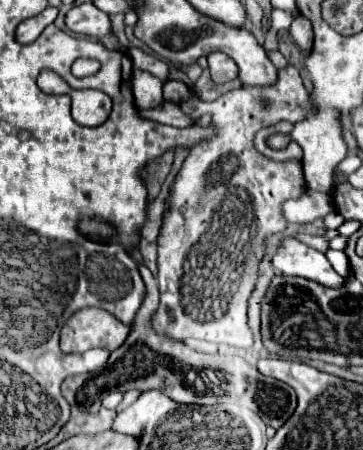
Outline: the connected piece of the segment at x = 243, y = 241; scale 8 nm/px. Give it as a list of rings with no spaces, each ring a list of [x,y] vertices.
[[[288,65],[284,69],[278,69],[276,85],[254,85],[254,87],[242,85],[238,89],[224,93],[212,103],[194,99],[182,103],[180,109],[184,109],[184,113],[190,113],[196,119],[202,113],[210,113],[212,127],[216,129],[216,133],[214,137],[190,149],[190,155],[184,161],[182,171],[178,173],[170,191],[170,203],[168,203],[170,207],[164,217],[162,233],[158,237],[156,279],[160,289],[160,303],[152,315],[152,329],[176,341],[194,337],[194,339],[228,343],[236,347],[250,347],[252,333],[246,323],[246,299],[256,281],[256,269],[262,257],[264,237],[284,229],[282,203],[300,197],[306,187],[300,163],[274,163],[266,159],[254,149],[252,139],[262,127],[274,125],[278,121],[296,123],[304,119],[312,111],[308,91],[304,89],[298,69]]]

